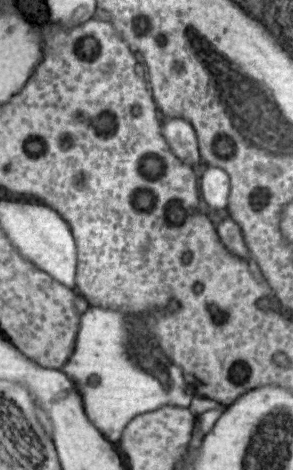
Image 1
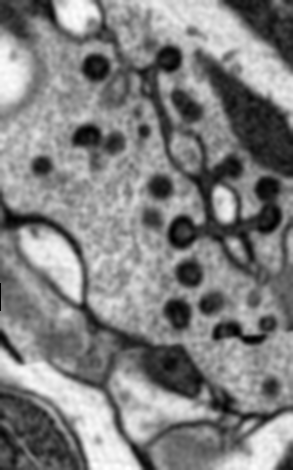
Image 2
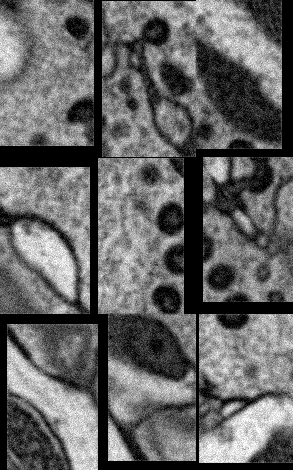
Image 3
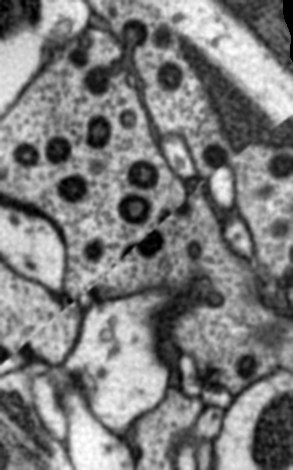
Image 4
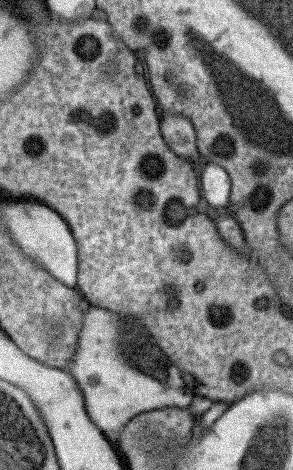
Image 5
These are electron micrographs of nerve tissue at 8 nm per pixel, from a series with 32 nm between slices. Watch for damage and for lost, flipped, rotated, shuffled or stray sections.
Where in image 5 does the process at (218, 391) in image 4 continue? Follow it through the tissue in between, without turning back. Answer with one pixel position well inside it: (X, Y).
(200, 404)

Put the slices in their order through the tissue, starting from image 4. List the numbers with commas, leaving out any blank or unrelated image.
4, 1, 5, 2, 3

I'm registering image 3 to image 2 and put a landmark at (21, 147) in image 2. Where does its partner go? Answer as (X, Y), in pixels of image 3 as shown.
(18, 123)

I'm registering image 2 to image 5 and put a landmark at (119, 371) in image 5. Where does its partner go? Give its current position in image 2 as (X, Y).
(150, 386)

